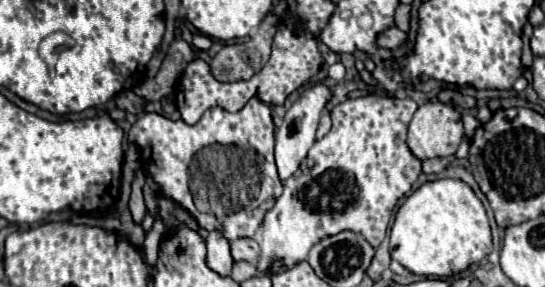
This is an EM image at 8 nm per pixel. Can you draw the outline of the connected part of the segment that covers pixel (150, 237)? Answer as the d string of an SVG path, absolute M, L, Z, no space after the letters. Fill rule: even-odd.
M155 218L155 224L153 224L153 228L146 235L142 248L145 261L150 267L154 267L157 262L159 242L163 232L165 232L165 225L161 222L161 218Z

